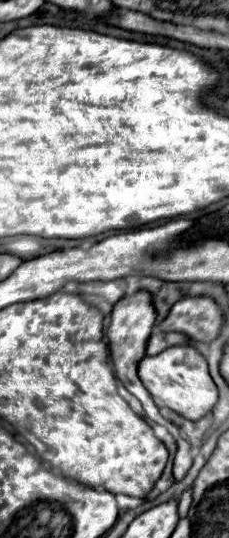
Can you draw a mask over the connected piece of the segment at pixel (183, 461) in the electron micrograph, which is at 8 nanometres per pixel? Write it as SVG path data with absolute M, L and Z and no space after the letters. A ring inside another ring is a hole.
M178 438L176 444L178 444L178 452L174 458L174 478L180 482L192 466L192 456L190 456L190 444L184 438Z

